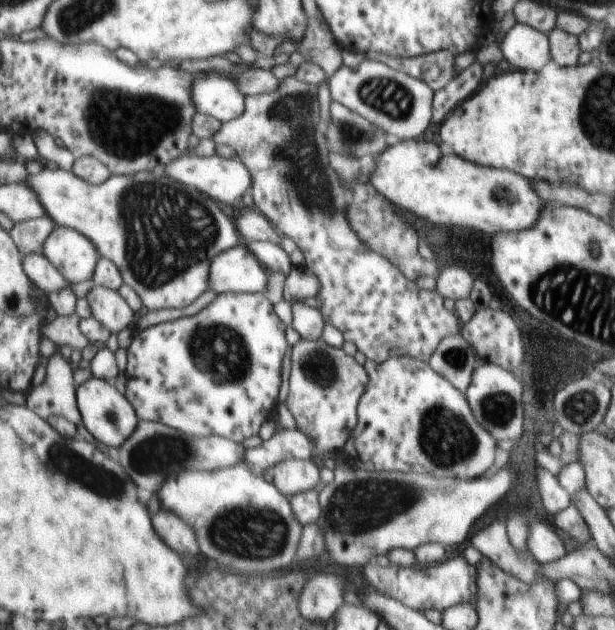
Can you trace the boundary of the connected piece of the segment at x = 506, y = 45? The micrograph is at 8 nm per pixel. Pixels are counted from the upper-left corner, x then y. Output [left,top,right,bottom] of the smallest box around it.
[499,23,551,72]

